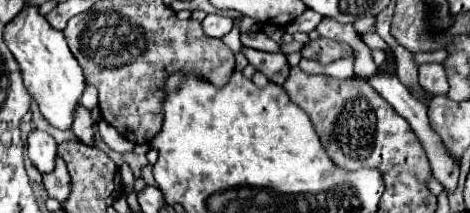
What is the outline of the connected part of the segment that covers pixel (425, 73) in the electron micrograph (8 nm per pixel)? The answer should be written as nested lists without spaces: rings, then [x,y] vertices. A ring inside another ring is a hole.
[[[431,62],[431,64],[421,64],[419,66],[419,86],[429,92],[431,96],[447,94],[449,82],[447,82],[447,70],[443,64]]]

